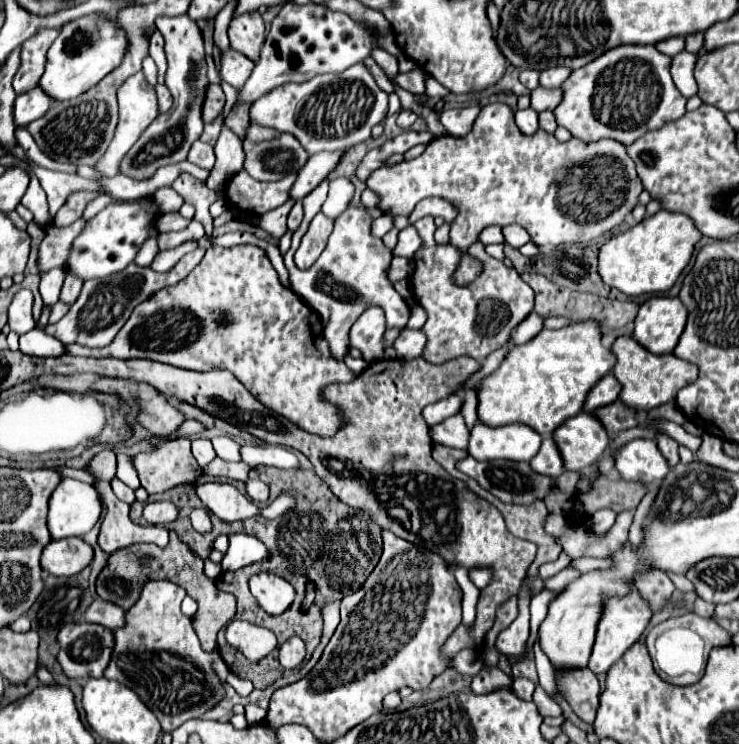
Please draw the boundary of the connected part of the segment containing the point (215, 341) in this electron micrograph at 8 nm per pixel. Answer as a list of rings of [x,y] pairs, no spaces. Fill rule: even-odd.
[[[213,245],[207,249],[205,257],[201,259],[201,263],[187,275],[187,279],[179,281],[177,285],[173,287],[165,287],[161,291],[157,291],[155,295],[151,295],[147,301],[139,303],[135,309],[133,309],[133,315],[127,319],[127,323],[123,325],[123,329],[117,333],[115,341],[103,349],[87,349],[87,347],[79,347],[77,343],[73,345],[67,345],[67,353],[69,355],[81,355],[81,357],[117,357],[117,359],[151,359],[151,361],[159,361],[159,363],[167,363],[167,365],[173,365],[173,367],[181,367],[181,369],[191,369],[191,371],[211,371],[211,369],[227,369],[231,371],[265,407],[273,409],[275,413],[291,419],[295,425],[299,425],[301,429],[305,431],[311,431],[311,433],[317,433],[317,435],[325,435],[325,437],[331,437],[335,435],[339,429],[341,429],[341,421],[339,421],[339,409],[337,405],[333,403],[327,403],[325,397],[323,397],[323,389],[331,383],[349,383],[355,379],[355,373],[341,361],[341,359],[335,359],[331,349],[329,349],[329,343],[323,335],[323,323],[319,319],[319,315],[307,307],[291,289],[283,287],[271,261],[267,259],[265,251],[259,249],[259,247],[253,247],[253,245],[237,245],[237,247],[231,247],[231,249],[225,249],[225,247],[219,247],[219,245]]]

